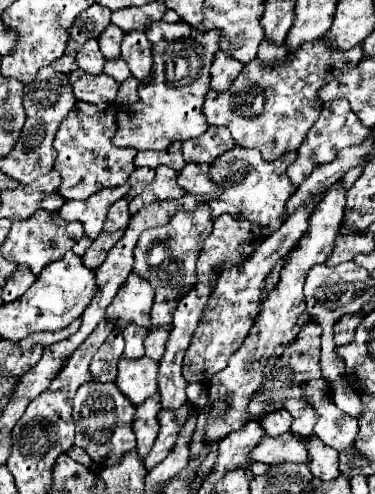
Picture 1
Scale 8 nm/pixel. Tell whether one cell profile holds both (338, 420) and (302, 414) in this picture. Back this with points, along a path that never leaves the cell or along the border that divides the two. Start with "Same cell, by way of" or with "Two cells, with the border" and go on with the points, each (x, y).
Two cells, with the border (301, 399), (305, 404), (310, 405), (310, 407), (314, 409), (314, 411), (316, 412), (317, 421), (313, 428), (313, 434)

